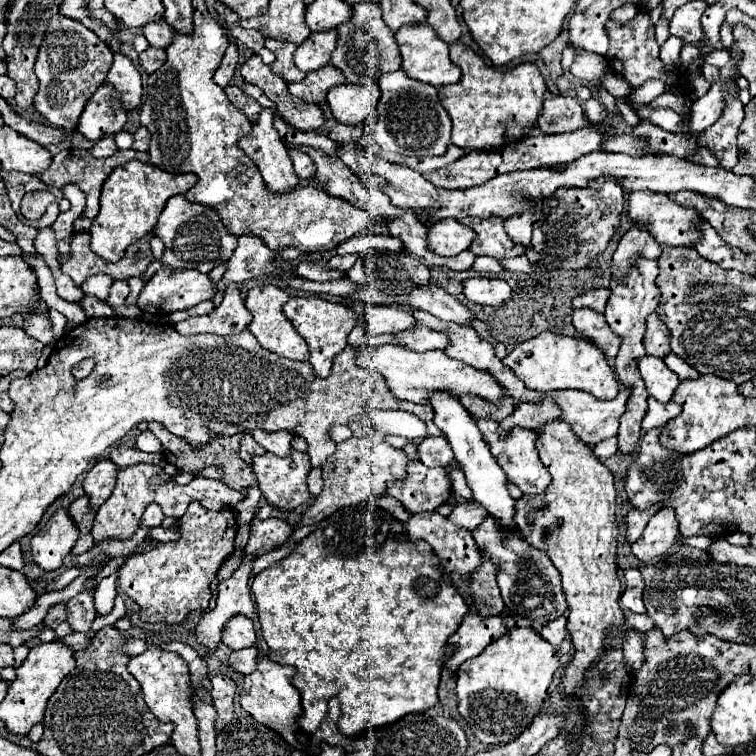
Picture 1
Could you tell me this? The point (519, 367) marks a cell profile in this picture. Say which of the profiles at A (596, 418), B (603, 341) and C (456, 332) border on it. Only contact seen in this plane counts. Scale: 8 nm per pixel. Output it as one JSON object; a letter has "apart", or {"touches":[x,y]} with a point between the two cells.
{"A":{"touches":[586,392]},"B":{"touches":[596,346]},"C":{"touches":[520,378]}}

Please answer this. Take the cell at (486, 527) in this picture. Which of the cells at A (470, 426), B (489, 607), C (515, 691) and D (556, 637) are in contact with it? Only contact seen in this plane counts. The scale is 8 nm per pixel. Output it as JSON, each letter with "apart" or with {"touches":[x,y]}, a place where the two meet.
{"A":{"touches":[498,522]},"B":{"touches":[496,580]},"C":{"touches":[528,628]},"D":{"touches":[551,620]}}

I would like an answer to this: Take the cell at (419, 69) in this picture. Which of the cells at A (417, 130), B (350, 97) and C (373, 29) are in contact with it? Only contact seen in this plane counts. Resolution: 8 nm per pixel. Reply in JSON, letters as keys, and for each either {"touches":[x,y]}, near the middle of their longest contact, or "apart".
{"A":{"touches":[418,80]},"B":"apart","C":{"touches":[398,50]}}

